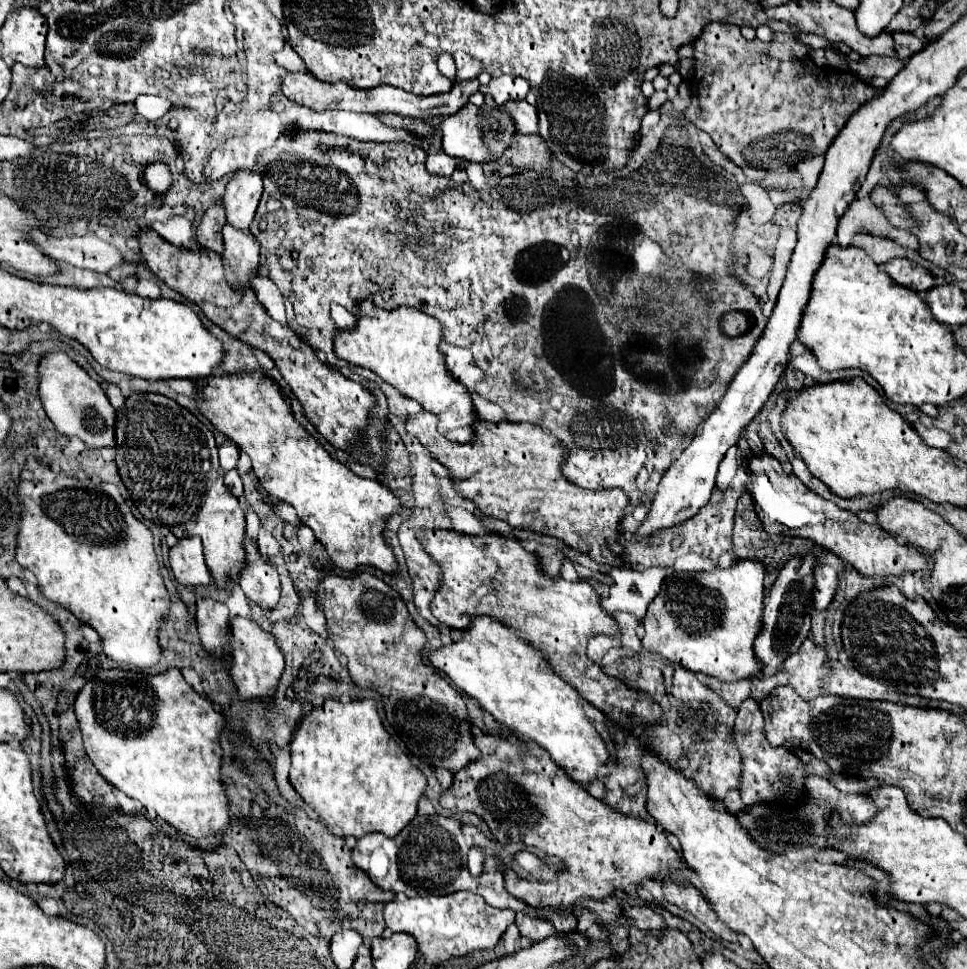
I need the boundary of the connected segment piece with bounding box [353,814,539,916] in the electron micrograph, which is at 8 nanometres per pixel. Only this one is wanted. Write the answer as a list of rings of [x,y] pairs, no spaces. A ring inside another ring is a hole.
[[[415,816],[403,830],[401,834],[397,834],[395,838],[387,838],[385,834],[367,834],[363,838],[357,840],[357,846],[353,850],[353,862],[367,872],[367,876],[373,880],[373,884],[377,884],[383,890],[395,892],[395,894],[405,894],[405,896],[431,896],[431,894],[451,894],[451,892],[459,892],[459,890],[469,890],[475,892],[479,896],[483,896],[491,906],[495,908],[511,908],[515,912],[525,912],[531,916],[539,916],[533,908],[529,908],[527,904],[523,904],[521,900],[513,898],[507,894],[505,886],[503,886],[503,874],[501,870],[497,870],[497,860],[485,860],[485,874],[473,878],[471,874],[467,874],[467,852],[477,846],[479,850],[485,852],[493,852],[493,844],[491,840],[487,840],[475,826],[471,824],[461,824],[455,818],[445,818],[445,816]]]

